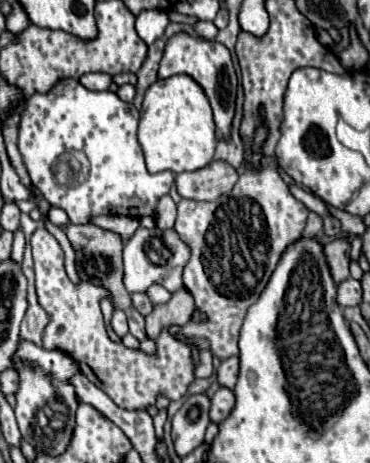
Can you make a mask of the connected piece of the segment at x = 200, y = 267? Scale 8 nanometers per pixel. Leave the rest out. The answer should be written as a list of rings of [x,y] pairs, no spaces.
[[[263,156],[255,166],[247,164],[235,188],[215,202],[181,200],[177,204],[175,232],[191,250],[191,258],[183,268],[183,286],[193,294],[195,310],[205,314],[207,320],[191,320],[175,328],[175,332],[207,338],[213,356],[221,360],[235,356],[247,308],[265,290],[287,246],[301,238],[305,220],[307,208],[289,192],[275,156]]]

